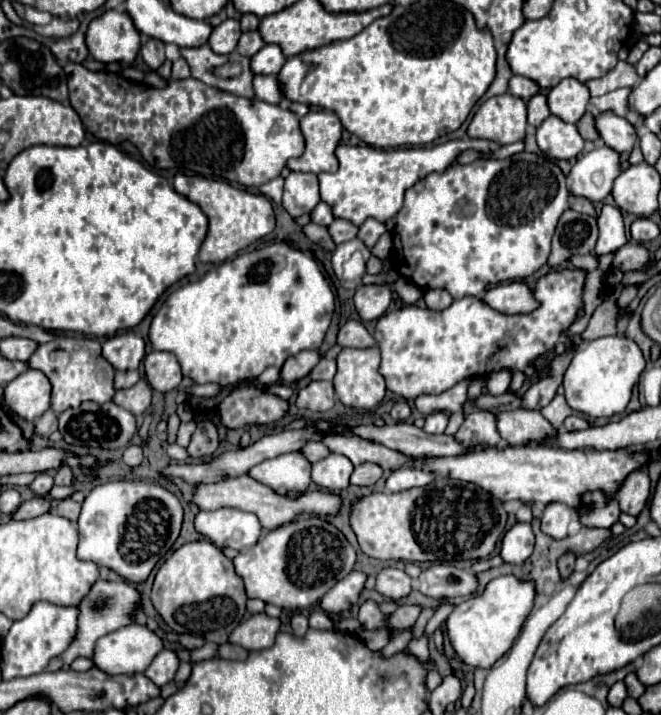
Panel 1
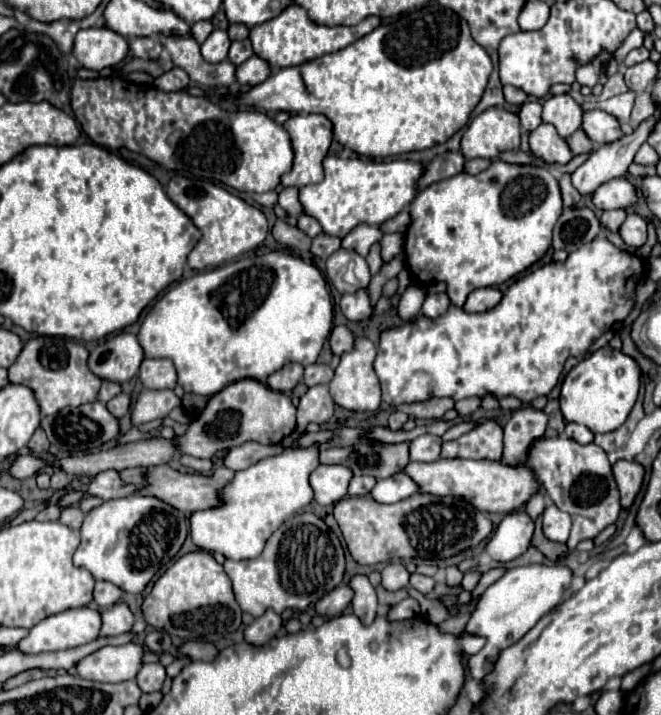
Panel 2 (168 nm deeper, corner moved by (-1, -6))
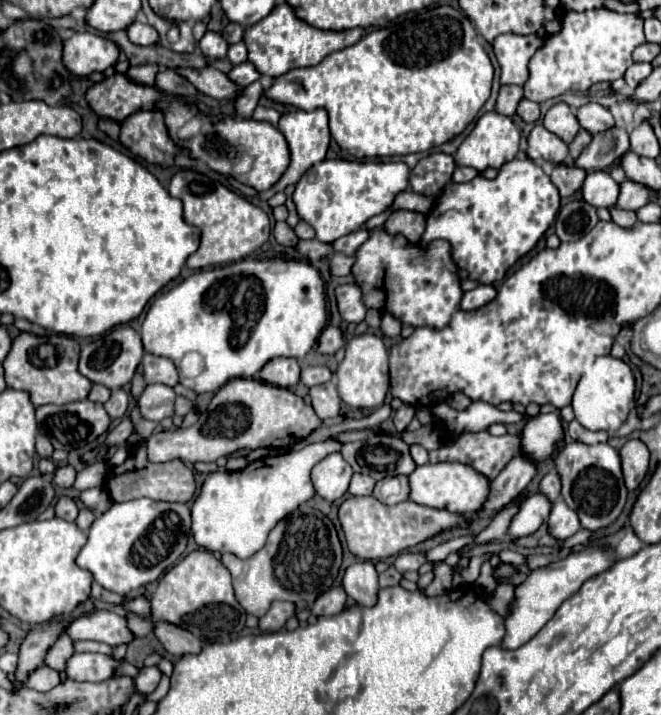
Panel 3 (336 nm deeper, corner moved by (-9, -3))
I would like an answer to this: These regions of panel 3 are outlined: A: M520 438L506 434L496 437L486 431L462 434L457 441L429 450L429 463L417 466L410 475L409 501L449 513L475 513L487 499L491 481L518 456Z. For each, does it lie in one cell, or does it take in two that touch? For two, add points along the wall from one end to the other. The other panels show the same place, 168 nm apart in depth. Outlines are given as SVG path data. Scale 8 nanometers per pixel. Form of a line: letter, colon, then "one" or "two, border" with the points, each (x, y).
A: two, border (429, 463), (439, 461), (462, 462), (490, 481)

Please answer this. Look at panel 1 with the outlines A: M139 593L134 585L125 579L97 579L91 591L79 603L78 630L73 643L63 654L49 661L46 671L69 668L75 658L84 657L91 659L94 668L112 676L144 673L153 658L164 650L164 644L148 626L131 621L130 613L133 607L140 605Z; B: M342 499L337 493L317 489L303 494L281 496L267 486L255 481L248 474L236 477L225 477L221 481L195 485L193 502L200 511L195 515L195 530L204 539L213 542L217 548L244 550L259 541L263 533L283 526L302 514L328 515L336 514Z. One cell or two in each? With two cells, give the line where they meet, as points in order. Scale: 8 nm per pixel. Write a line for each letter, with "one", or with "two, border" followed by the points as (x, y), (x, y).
A: two, border (132, 623), (123, 625), (99, 637), (94, 643), (90, 658)
B: two, border (200, 510), (214, 510), (228, 506), (250, 511), (256, 516), (260, 525), (265, 530)

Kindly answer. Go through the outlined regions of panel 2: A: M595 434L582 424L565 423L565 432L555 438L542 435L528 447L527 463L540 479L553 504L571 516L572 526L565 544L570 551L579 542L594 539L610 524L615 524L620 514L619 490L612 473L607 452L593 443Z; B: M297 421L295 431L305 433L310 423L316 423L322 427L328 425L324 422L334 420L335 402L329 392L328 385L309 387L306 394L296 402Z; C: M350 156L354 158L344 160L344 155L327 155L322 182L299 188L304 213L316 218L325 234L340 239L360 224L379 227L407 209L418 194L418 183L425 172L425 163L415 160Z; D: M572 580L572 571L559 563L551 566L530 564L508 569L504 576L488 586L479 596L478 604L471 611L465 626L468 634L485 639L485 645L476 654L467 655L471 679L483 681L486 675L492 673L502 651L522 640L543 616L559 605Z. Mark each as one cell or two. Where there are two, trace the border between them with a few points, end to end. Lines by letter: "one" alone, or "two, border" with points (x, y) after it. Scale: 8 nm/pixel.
A: two, border (562, 435), (582, 444), (592, 443)
B: one
C: one
D: one

